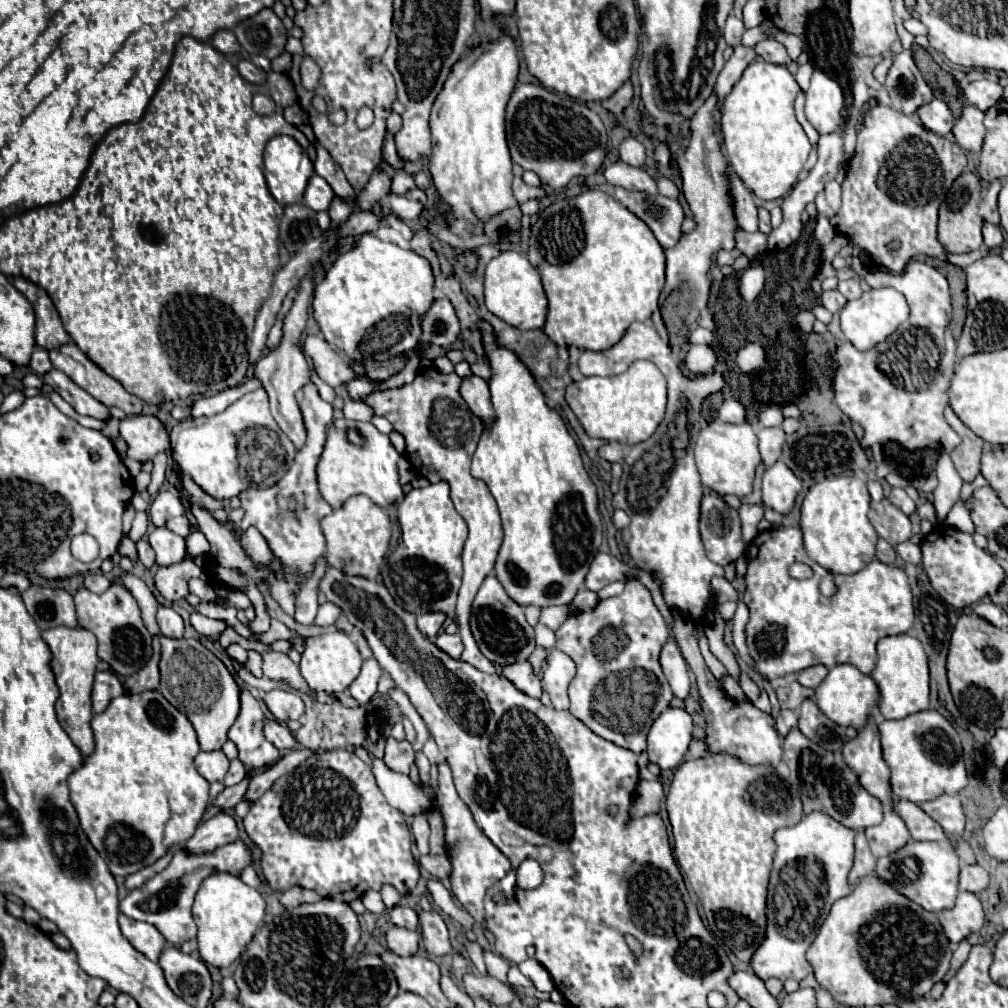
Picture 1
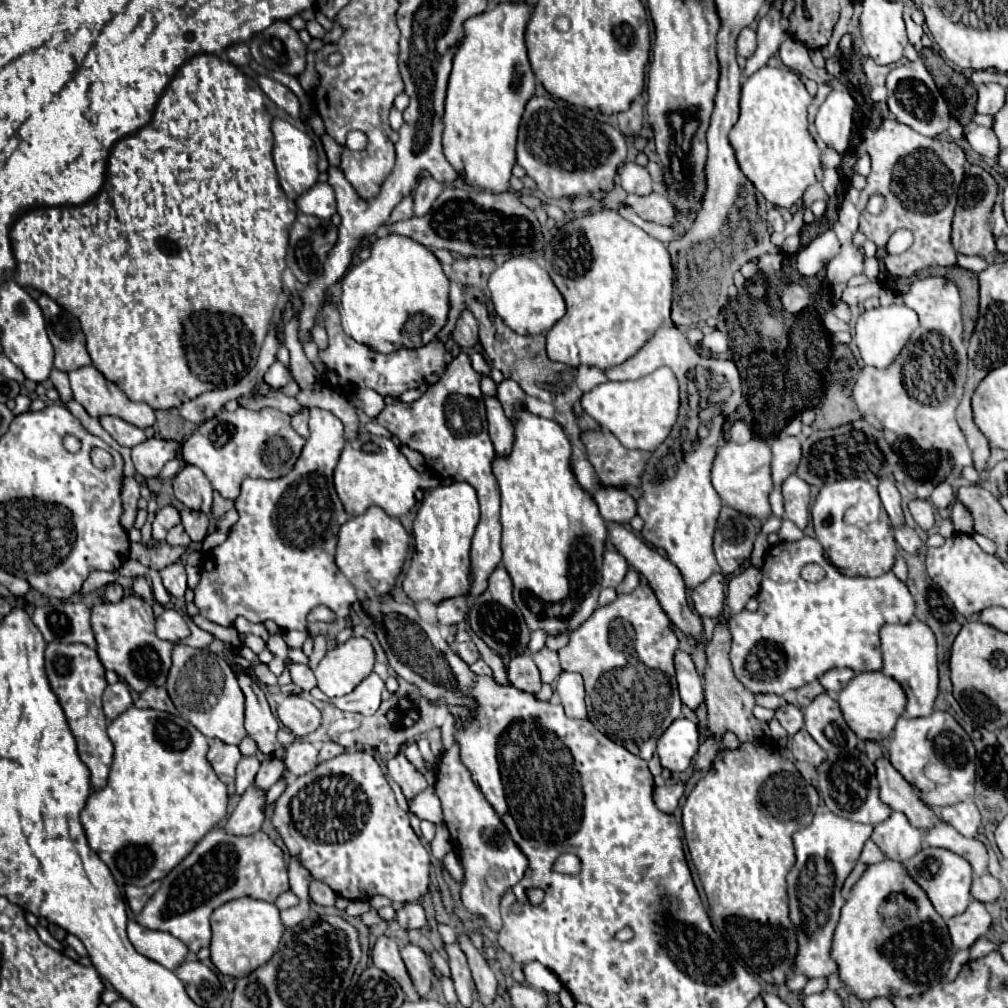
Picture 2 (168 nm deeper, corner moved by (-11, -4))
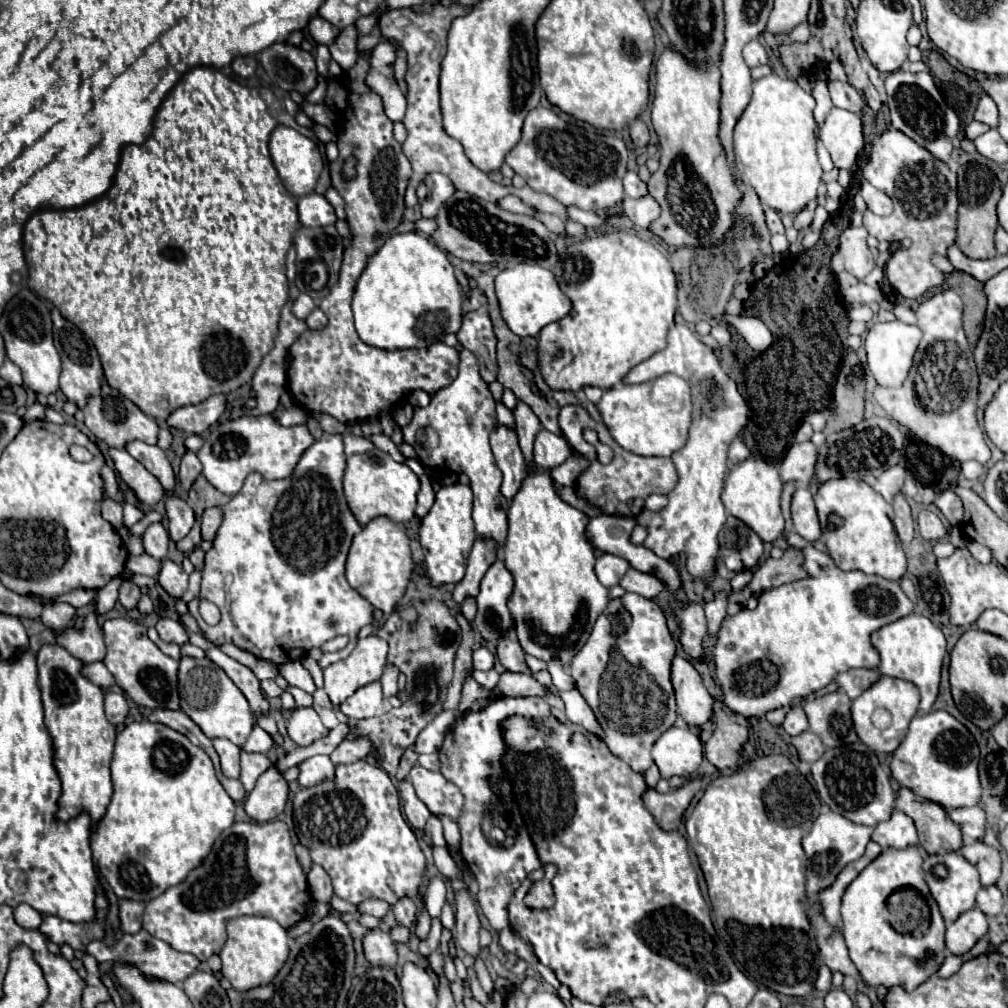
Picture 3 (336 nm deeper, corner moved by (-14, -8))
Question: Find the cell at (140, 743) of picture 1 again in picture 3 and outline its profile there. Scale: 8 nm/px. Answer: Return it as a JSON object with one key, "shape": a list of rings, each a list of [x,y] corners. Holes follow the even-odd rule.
{"shape":[[[141,720],[141,722],[133,722],[127,724],[123,728],[123,732],[117,734],[117,742],[115,742],[115,752],[113,752],[113,760],[111,760],[111,782],[113,782],[113,798],[111,804],[107,808],[107,814],[103,816],[103,820],[97,824],[97,834],[91,836],[91,850],[93,850],[93,860],[97,864],[99,874],[105,878],[105,882],[109,884],[109,888],[115,892],[117,898],[127,898],[127,900],[139,900],[139,902],[149,902],[153,898],[157,898],[159,894],[163,894],[167,888],[181,884],[187,874],[197,868],[207,854],[213,848],[213,842],[217,840],[217,836],[227,830],[233,824],[235,818],[235,802],[229,798],[229,794],[223,790],[223,786],[219,784],[217,776],[215,776],[215,768],[211,758],[205,754],[203,748],[191,744],[183,734],[163,726],[163,724],[153,724],[149,720]]]}

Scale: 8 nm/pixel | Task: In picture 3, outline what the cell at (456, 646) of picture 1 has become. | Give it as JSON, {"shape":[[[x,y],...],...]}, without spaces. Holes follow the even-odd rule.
{"shape":[[[481,646],[479,650],[473,652],[473,666],[475,666],[475,670],[489,672],[493,668],[493,654],[485,646]]]}

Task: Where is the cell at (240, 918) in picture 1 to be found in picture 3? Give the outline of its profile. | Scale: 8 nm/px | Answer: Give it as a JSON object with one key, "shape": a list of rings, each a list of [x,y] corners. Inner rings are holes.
{"shape":[[[239,916],[227,924],[227,942],[221,950],[221,974],[231,982],[237,992],[247,992],[247,988],[257,988],[259,984],[269,984],[279,968],[289,956],[289,936],[287,930],[265,916]]]}

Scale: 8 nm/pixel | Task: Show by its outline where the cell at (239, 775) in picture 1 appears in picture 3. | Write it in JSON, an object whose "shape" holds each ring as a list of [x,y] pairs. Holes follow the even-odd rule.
{"shape":[[[241,750],[241,782],[247,792],[253,790],[257,778],[271,766],[271,760],[261,752],[245,752]]]}

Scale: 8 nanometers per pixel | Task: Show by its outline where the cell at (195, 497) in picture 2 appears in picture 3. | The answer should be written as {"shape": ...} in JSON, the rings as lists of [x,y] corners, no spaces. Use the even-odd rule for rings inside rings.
{"shape":[[[185,450],[185,454],[181,456],[181,470],[179,470],[179,480],[183,488],[191,488],[191,484],[195,482],[195,478],[201,474],[201,462],[195,456],[195,452]]]}

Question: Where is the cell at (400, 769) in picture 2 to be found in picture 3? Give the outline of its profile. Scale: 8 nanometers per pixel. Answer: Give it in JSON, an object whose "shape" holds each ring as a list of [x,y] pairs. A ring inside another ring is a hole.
{"shape":[[[403,780],[401,788],[399,788],[399,798],[401,798],[401,804],[403,804],[403,814],[407,818],[407,822],[417,828],[417,830],[423,830],[427,820],[431,818],[431,812],[427,810],[427,806],[417,798],[415,794],[415,788],[409,780]]]}

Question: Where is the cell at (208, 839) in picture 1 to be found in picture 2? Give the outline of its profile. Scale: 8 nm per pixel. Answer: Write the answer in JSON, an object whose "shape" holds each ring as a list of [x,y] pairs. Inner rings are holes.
{"shape":[[[254,784],[240,796],[238,806],[224,824],[224,832],[234,836],[250,836],[264,822],[264,792]]]}

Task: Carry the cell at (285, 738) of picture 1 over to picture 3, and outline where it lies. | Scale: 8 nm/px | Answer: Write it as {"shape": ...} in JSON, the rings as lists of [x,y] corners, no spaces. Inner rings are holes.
{"shape":[[[311,756],[305,762],[301,762],[299,768],[301,768],[299,784],[303,788],[311,788],[323,780],[335,778],[335,764],[331,762],[329,756]]]}

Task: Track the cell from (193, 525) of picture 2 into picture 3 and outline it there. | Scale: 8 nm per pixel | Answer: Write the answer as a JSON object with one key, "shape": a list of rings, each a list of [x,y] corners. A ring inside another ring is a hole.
{"shape":[[[207,508],[201,516],[201,538],[203,540],[213,540],[219,524],[223,522],[223,508]]]}

